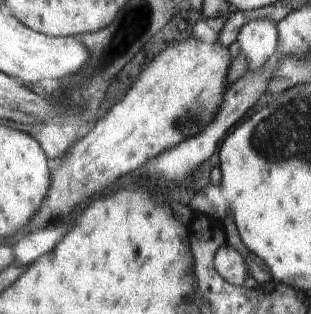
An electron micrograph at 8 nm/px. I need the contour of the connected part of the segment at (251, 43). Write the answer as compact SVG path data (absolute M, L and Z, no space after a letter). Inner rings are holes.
M267 18L247 21L239 31L237 42L245 56L248 70L259 70L279 50L279 35L276 24Z

